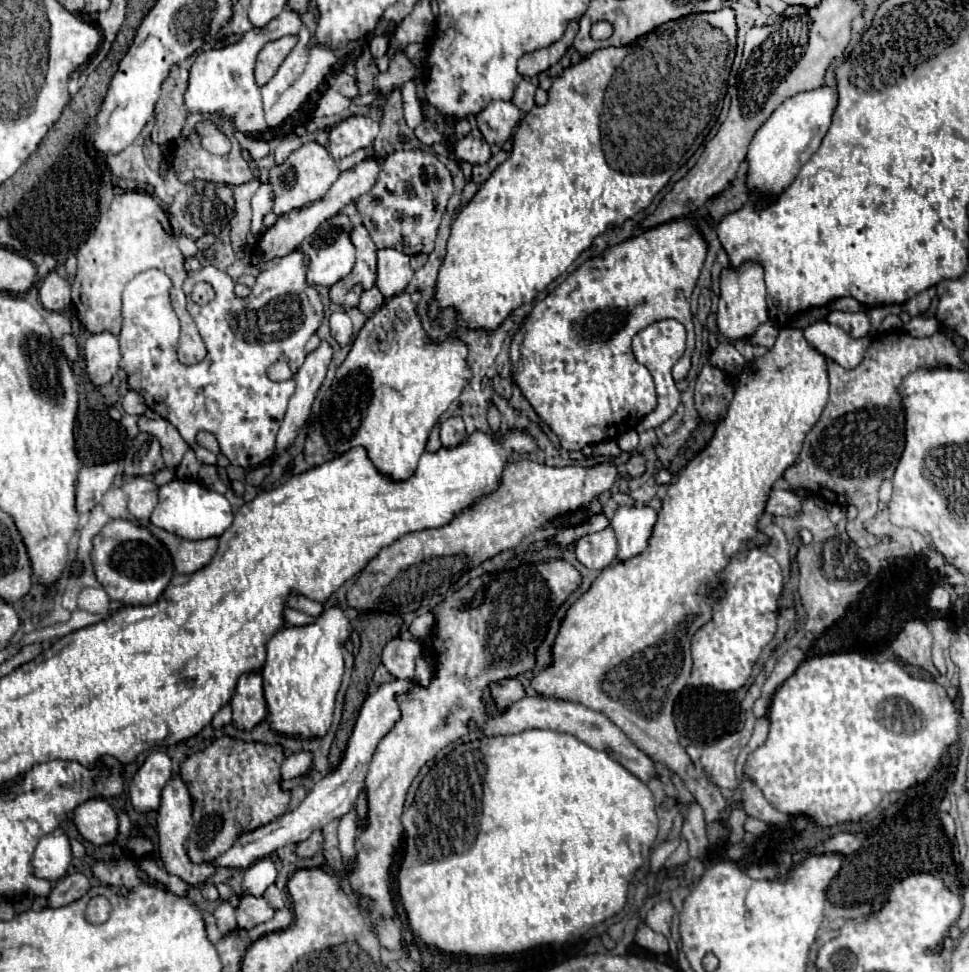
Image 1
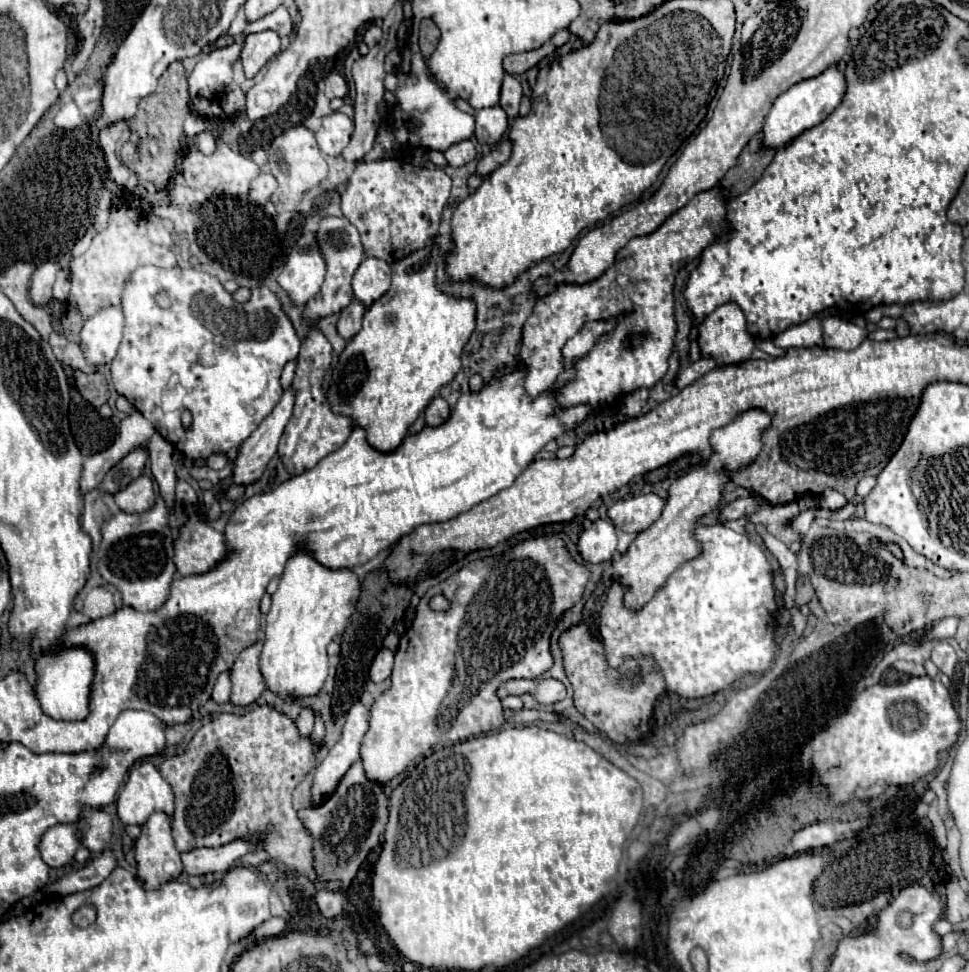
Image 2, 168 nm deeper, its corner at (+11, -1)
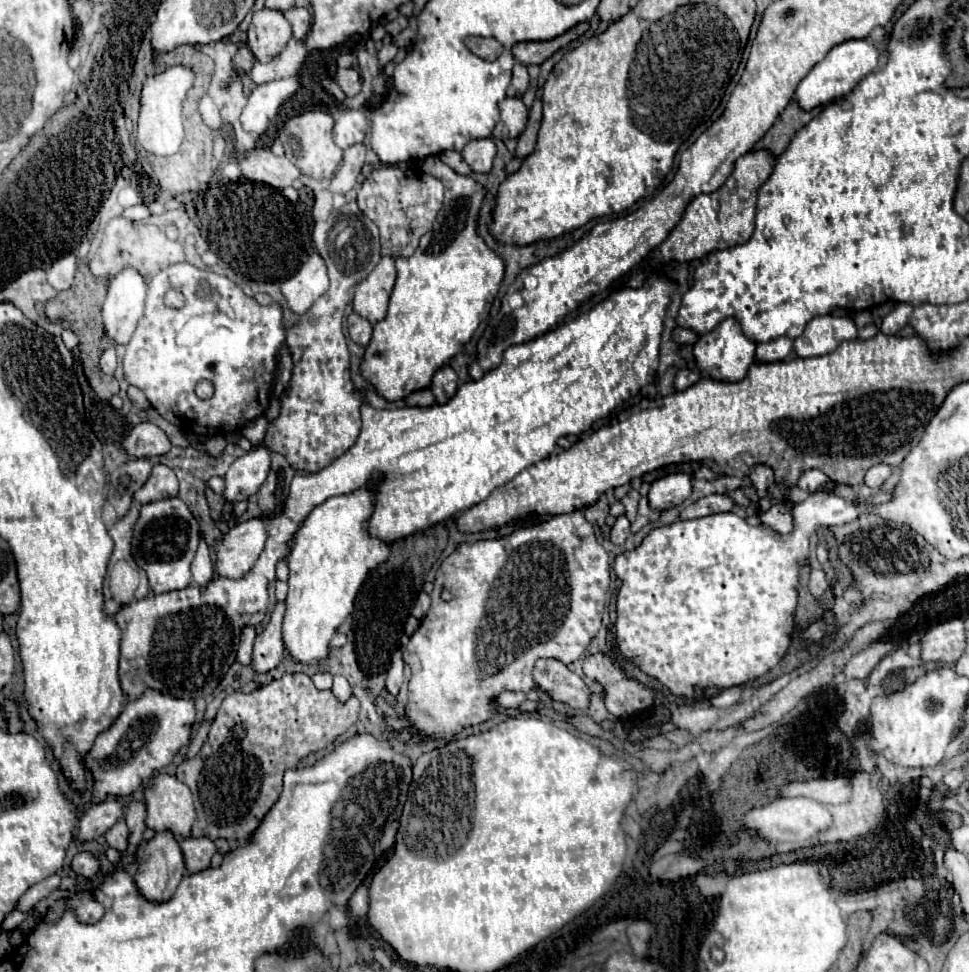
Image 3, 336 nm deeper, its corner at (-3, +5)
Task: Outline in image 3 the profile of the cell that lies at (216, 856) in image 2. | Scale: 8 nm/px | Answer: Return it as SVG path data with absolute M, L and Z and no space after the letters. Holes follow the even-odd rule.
M187 837L181 841L181 849L185 855L185 865L189 873L197 873L203 871L211 865L211 857L217 853L217 847L211 839L201 837L201 839L193 839Z

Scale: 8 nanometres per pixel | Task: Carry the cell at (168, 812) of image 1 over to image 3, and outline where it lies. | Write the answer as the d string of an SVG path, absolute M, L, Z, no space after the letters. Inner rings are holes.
M159 831L149 839L135 883L145 899L167 901L185 873L185 859L179 839L171 831Z

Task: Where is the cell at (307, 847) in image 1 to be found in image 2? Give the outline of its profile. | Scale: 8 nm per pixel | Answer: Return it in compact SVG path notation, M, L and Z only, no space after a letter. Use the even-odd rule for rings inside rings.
M255 705L245 715L221 713L197 729L185 751L165 759L159 769L175 793L173 839L177 851L183 853L193 847L223 847L237 839L249 841L253 845L261 843L273 859L305 873L319 887L319 879L311 865L313 837L297 819L297 813L291 805L291 791L315 767L321 747L323 743L315 743L311 737L303 737L295 721L277 711L273 705Z

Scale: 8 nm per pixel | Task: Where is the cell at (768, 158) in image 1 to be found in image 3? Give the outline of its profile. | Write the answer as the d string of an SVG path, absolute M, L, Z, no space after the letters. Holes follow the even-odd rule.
M855 39L855 41L845 41L837 47L833 47L827 57L823 61L819 61L799 83L797 91L795 91L795 101L799 101L799 105L803 105L803 109L811 111L819 105L829 105L835 103L843 97L847 97L847 93L851 93L859 81L863 77L867 77L873 69L877 69L879 65L879 53L877 49L867 43L865 39Z

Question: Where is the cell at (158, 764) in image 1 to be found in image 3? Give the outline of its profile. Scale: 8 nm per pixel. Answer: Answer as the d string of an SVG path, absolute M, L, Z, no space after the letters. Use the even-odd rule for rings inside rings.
M155 775L143 793L147 807L145 825L153 831L171 829L175 837L187 837L195 821L191 791L175 775Z

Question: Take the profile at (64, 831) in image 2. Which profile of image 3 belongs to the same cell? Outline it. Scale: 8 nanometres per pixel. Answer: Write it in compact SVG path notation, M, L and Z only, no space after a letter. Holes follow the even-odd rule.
M113 799L93 805L91 809L85 811L85 815L79 821L77 841L85 843L85 841L93 841L93 839L101 837L109 827L115 825L115 821L119 817L123 817L123 807L121 807L121 803L117 803Z

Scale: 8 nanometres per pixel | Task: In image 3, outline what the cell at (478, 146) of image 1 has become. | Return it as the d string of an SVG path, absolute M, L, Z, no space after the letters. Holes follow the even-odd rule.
M475 139L465 145L461 151L463 159L469 163L469 167L477 173L487 173L493 165L493 157L497 153L497 147L493 139Z

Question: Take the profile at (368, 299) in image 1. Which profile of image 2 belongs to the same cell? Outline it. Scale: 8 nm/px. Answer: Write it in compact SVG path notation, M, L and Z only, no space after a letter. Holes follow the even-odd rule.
M359 301L349 303L349 307L345 307L345 309L341 311L339 321L337 321L337 331L339 331L339 335L341 335L345 341L353 339L353 337L361 331L363 313L365 313L365 307L363 307L363 303L359 303Z

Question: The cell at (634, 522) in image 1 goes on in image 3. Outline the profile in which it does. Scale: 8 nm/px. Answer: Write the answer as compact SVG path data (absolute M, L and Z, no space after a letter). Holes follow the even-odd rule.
M685 473L665 475L651 483L649 489L649 507L653 511L667 511L681 505L691 495L691 479Z

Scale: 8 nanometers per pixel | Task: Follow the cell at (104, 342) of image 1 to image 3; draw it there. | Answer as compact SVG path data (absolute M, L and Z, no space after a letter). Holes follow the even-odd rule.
M123 269L109 285L103 303L103 329L113 345L127 345L143 315L145 279L135 269Z

